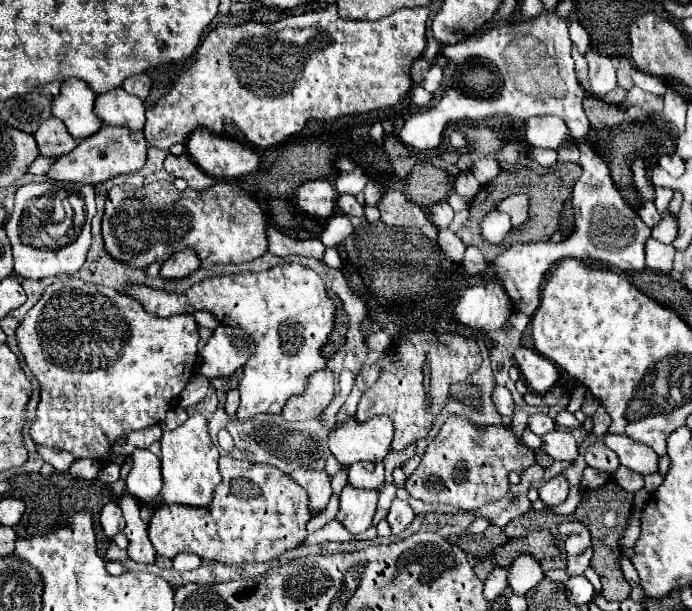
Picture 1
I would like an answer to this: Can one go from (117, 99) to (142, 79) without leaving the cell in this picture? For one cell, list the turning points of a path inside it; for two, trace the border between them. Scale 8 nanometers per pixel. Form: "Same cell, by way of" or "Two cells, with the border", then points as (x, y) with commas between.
Two cells, with the border (122, 87), (126, 92), (128, 92), (128, 94), (133, 94), (134, 96), (137, 96), (138, 98), (141, 98), (144, 101)

